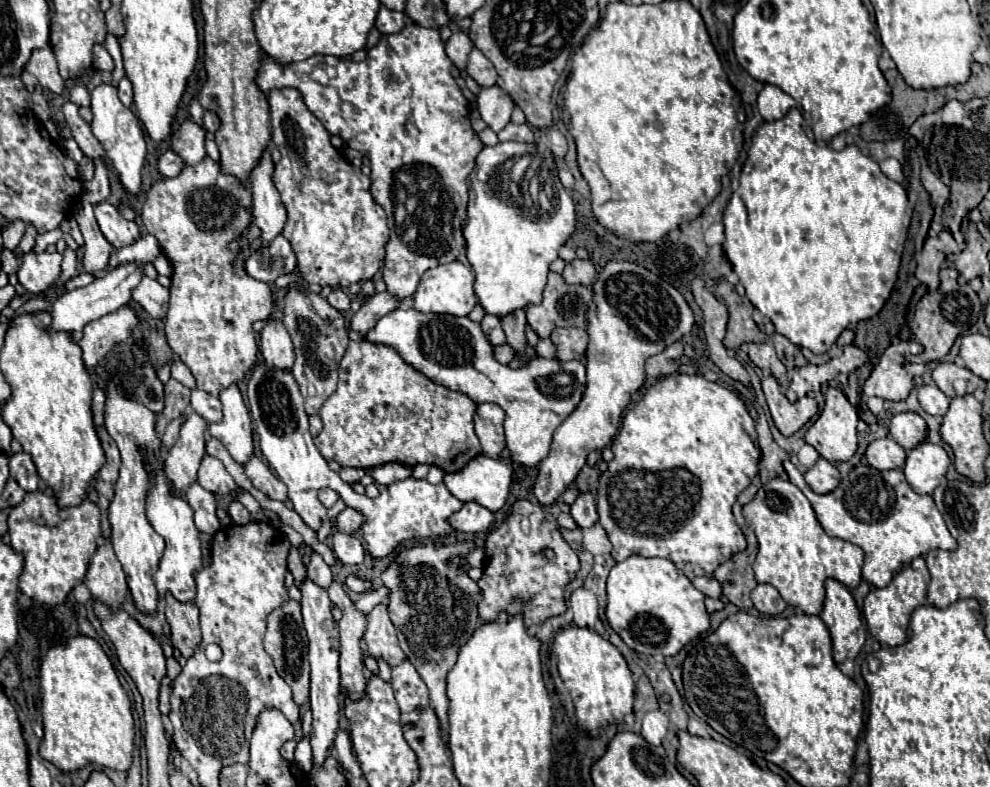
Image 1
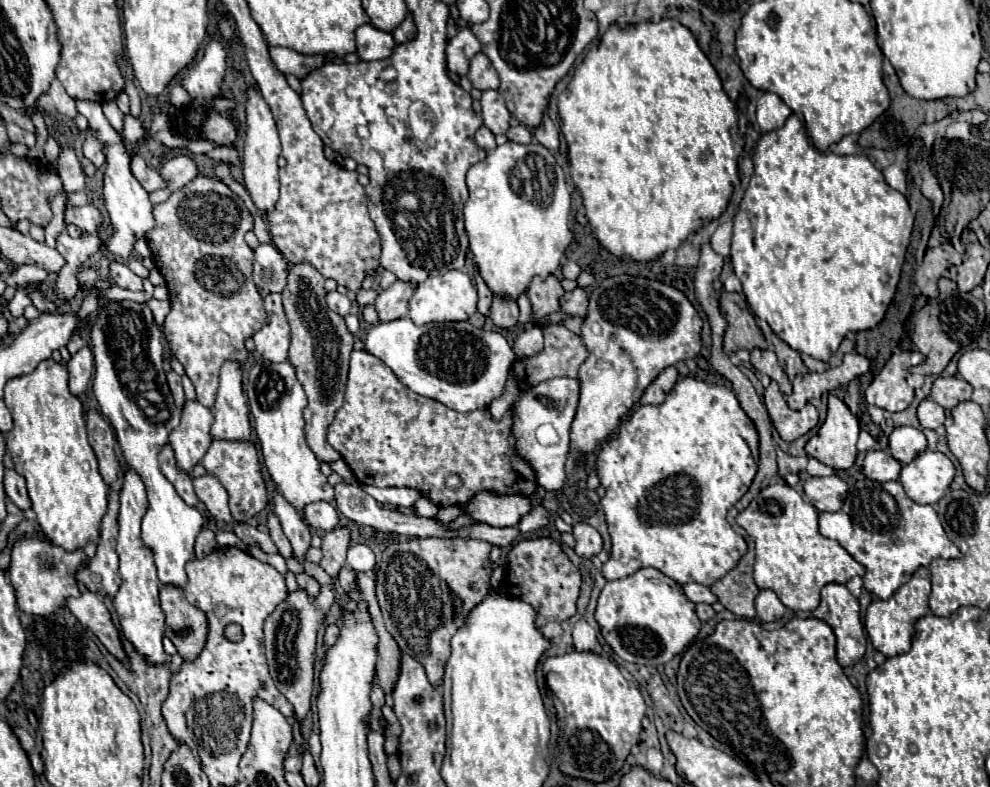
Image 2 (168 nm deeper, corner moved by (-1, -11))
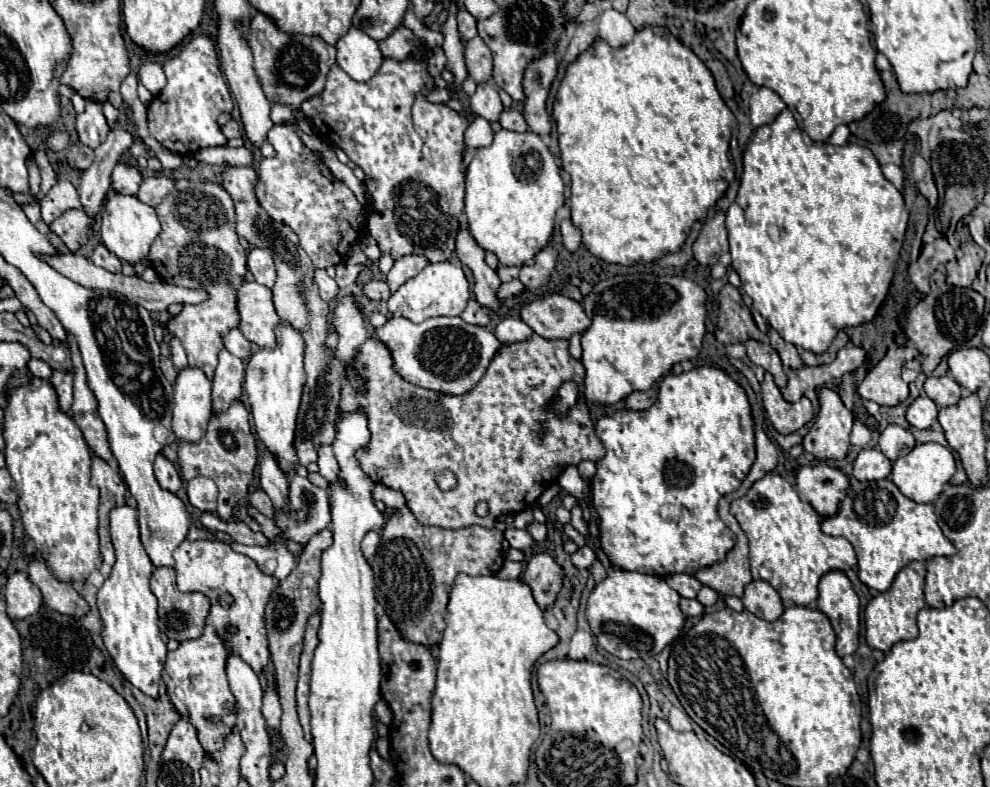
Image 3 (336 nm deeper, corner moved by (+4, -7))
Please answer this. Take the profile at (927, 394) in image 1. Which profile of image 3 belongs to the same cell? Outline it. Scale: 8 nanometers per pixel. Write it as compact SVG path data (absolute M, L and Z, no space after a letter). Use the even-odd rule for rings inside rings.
M917 397L907 409L907 421L917 429L929 429L937 421L937 405L927 397Z

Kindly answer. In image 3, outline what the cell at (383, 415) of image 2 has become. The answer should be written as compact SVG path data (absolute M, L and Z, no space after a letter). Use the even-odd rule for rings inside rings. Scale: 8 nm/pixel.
M533 333L525 343L503 345L493 357L485 379L461 397L433 393L401 379L391 365L391 353L377 339L367 339L359 345L359 361L363 361L363 373L367 373L367 393L355 393L351 385L343 385L339 403L343 409L363 409L363 413L367 413L371 441L367 443L367 449L359 449L359 465L371 481L399 489L407 499L407 507L423 525L443 529L457 529L465 525L493 527L499 515L517 513L531 507L541 493L557 481L559 473L567 465L579 465L585 459L599 461L605 453L595 435L583 397L579 397L575 409L571 409L563 419L545 409L563 381L581 383L585 377L583 363L569 353L569 341L547 341L545 337ZM443 469L457 473L459 483L455 491L441 491L437 487L435 475ZM479 501L489 505L489 513L485 517L475 513Z

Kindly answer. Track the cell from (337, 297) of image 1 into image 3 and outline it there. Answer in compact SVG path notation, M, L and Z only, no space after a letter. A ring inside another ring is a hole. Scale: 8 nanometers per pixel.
M315 269L315 283L317 283L319 293L321 293L321 299L323 299L325 303L337 301L337 297L339 297L339 287L337 287L335 279L331 279L323 269Z

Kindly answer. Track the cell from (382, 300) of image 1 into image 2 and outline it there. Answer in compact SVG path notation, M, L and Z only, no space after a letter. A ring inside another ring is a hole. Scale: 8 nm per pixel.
M394 281L388 289L382 289L376 299L376 311L380 321L394 321L408 315L408 299L416 291L416 285L410 281Z

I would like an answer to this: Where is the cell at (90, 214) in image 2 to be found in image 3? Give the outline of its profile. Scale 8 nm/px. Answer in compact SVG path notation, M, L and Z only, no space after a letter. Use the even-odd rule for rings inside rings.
M59 179L49 193L43 197L43 211L41 217L45 223L55 221L59 215L63 215L67 209L79 209L79 193L75 189L75 185L67 179Z

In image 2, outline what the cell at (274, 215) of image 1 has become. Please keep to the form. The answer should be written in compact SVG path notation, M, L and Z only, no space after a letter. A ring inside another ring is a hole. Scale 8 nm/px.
M256 87L246 89L246 139L244 139L244 185L256 205L264 215L272 211L278 201L278 157L280 157L280 139L276 133L276 123L272 111L264 101L262 93Z

